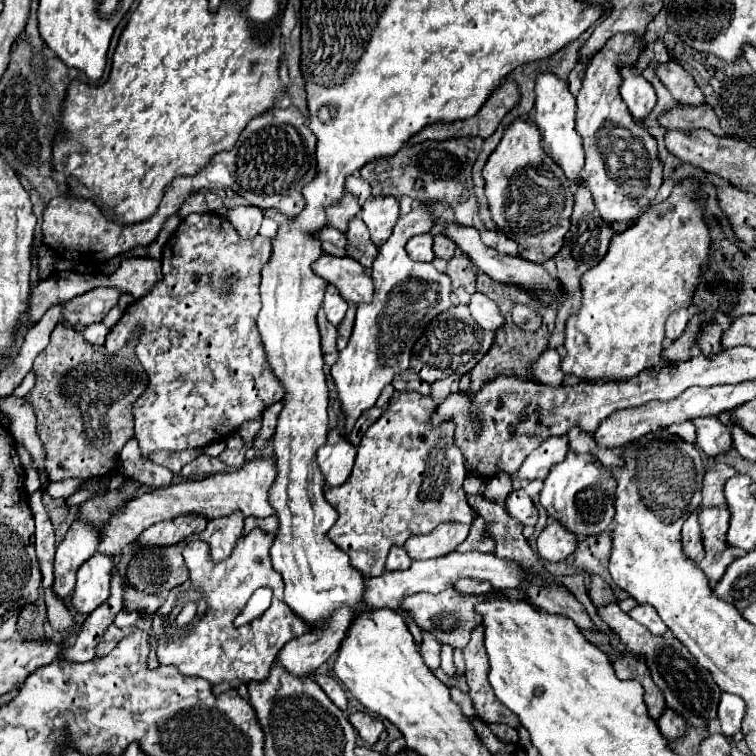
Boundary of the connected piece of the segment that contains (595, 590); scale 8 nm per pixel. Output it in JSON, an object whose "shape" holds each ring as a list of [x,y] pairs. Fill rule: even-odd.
{"shape":[[[586,574],[588,576],[588,596],[594,606],[608,606],[616,602],[614,590],[598,576],[598,574]]]}

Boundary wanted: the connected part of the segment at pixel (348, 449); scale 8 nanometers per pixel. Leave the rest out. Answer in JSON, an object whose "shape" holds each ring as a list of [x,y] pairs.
{"shape":[[[338,430],[328,432],[326,444],[318,450],[318,466],[326,478],[326,486],[344,484],[352,472],[356,446],[340,436]]]}

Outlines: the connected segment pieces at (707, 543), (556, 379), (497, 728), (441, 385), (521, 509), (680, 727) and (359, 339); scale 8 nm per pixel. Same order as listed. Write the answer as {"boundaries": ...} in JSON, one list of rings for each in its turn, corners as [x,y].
{"boundaries":[[[[702,508],[700,510],[702,524],[702,542],[704,542],[704,560],[698,564],[706,578],[716,584],[726,568],[746,552],[742,548],[734,548],[726,542],[726,532],[730,524],[730,510],[724,508]]],[[[544,350],[538,358],[538,362],[534,362],[534,376],[538,378],[538,382],[548,384],[552,388],[562,386],[564,384],[564,372],[560,368],[560,354],[558,350]]],[[[488,724],[488,728],[492,730],[492,734],[496,734],[506,744],[516,744],[518,742],[516,728],[510,728],[510,726],[504,726],[504,724]]],[[[451,374],[450,376],[432,384],[432,398],[434,398],[434,402],[436,402],[436,404],[440,404],[440,402],[448,396],[448,392],[450,392],[450,384],[455,380],[460,379],[462,375],[463,374]]],[[[514,490],[508,494],[506,510],[524,526],[534,526],[538,522],[538,510],[524,490]]],[[[664,708],[664,712],[658,718],[658,726],[660,726],[660,732],[670,742],[676,740],[678,736],[682,736],[686,732],[686,720],[678,712],[674,712],[672,708]]],[[[422,202],[420,208],[400,216],[390,240],[378,248],[378,256],[370,268],[374,300],[370,304],[358,304],[348,346],[332,366],[332,378],[342,410],[346,412],[348,432],[354,428],[358,416],[376,404],[382,388],[392,382],[394,374],[408,368],[412,346],[418,340],[418,334],[422,334],[426,322],[450,306],[450,278],[444,272],[438,272],[432,264],[412,262],[404,250],[412,236],[436,228],[436,216],[432,214],[434,204],[436,202]]]]}

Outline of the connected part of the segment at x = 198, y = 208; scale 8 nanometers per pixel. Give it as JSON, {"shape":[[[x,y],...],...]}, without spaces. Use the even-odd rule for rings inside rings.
{"shape":[[[194,194],[194,198],[188,198],[186,206],[182,206],[180,218],[184,218],[186,214],[192,214],[192,212],[202,212],[202,210],[208,210],[206,202],[204,202],[204,194]]]}

